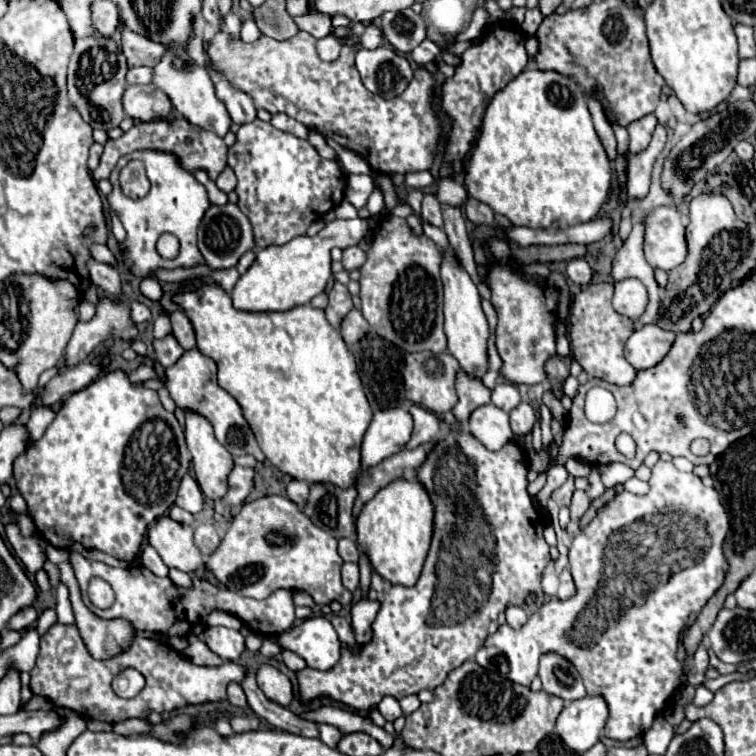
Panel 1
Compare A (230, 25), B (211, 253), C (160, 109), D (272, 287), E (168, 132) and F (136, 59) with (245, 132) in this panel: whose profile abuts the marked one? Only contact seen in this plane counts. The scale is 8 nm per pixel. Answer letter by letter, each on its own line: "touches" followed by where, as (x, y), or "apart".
A: apart
B: touches (250, 222)
C: apart
D: touches (281, 244)
E: touches (226, 156)
F: apart

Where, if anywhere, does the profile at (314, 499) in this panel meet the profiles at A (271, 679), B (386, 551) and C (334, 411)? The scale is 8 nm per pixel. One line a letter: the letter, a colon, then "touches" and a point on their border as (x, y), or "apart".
A: apart
B: touches (354, 527)
C: touches (333, 485)

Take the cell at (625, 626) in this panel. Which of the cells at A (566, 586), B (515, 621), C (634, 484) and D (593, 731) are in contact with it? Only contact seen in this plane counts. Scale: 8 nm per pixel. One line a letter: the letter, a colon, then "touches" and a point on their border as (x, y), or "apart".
A: touches (574, 586)
B: touches (521, 626)
C: touches (636, 493)
D: touches (606, 706)

